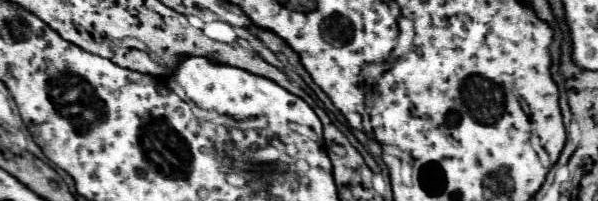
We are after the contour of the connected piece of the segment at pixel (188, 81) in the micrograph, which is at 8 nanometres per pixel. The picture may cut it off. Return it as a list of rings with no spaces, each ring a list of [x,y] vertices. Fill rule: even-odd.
[[[180,57],[180,63],[174,69],[174,73],[168,77],[166,85],[168,87],[176,87],[176,85],[184,87],[188,99],[192,99],[198,107],[216,109],[218,113],[232,117],[232,119],[250,119],[250,117],[260,117],[260,115],[282,117],[286,121],[308,125],[314,129],[314,133],[318,137],[322,137],[322,123],[304,99],[292,95],[278,83],[274,83],[266,77],[248,73],[244,69],[214,63],[208,57]],[[202,95],[204,95],[204,103],[202,103]]]

